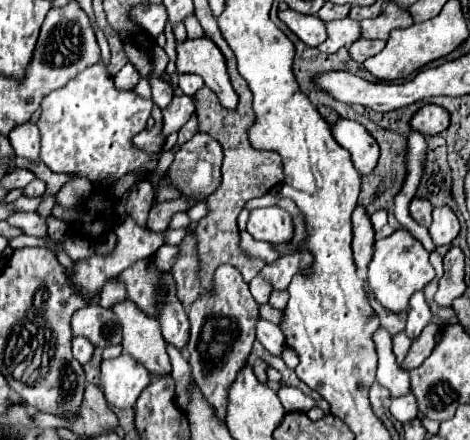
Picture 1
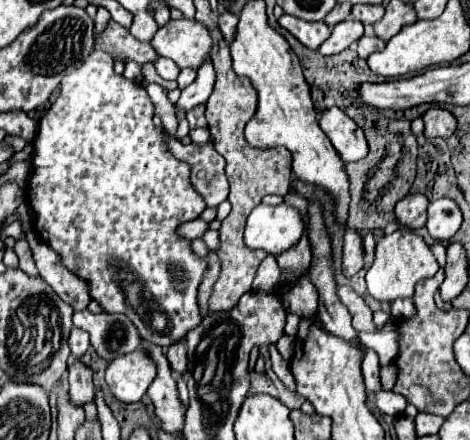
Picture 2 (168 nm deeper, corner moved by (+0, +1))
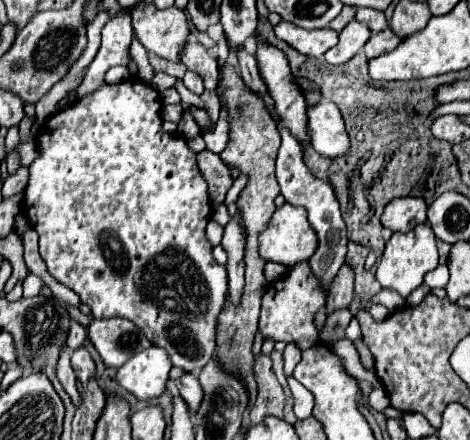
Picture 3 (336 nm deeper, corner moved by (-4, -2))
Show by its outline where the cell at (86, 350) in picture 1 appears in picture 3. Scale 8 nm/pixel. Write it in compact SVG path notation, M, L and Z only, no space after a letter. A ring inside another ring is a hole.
M72 320L72 322L70 322L70 330L68 330L68 338L66 338L68 348L70 348L70 350L80 348L82 342L84 342L84 338L86 338L86 330L84 330L76 320Z

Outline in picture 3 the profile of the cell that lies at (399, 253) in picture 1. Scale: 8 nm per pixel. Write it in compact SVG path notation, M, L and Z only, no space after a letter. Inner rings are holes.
M418 224L408 234L392 234L392 238L386 242L384 254L378 262L376 278L382 288L396 290L402 298L406 298L414 288L418 288L424 280L424 274L434 270L438 266L438 248L436 248L436 236L430 228L430 224Z

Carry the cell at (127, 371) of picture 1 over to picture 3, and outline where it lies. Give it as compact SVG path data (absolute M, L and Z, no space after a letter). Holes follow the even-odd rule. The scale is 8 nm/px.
M150 346L118 368L118 384L138 400L150 400L166 390L172 364L164 348Z

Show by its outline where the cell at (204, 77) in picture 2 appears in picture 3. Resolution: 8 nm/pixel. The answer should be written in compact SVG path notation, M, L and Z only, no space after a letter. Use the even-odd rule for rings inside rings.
M188 40L184 44L182 52L180 52L180 62L186 68L190 68L190 70L194 70L194 72L198 72L202 76L206 90L216 90L216 76L218 76L216 58L214 58L214 54L208 48L204 48L198 42Z

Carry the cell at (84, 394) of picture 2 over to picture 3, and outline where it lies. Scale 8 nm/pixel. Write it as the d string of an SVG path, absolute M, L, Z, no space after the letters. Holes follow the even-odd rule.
M78 348L78 350L72 354L72 368L74 368L74 372L76 372L76 378L78 378L82 384L86 384L90 376L94 376L96 366L94 366L94 362L92 362L92 358L90 358L90 354L88 354L86 348Z

